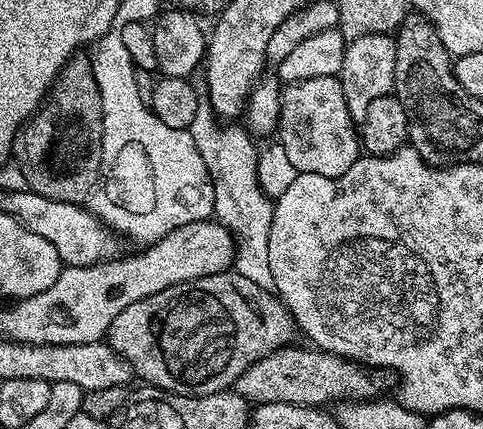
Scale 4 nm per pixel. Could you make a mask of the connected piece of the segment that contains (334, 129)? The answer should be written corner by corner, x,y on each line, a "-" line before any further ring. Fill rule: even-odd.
314,76
301,82
290,82
283,87
280,95
280,121
278,123
278,145
286,148
290,164
294,164
297,174
317,174
337,178
361,157
362,147
354,119
346,108
346,98
342,96
339,77

